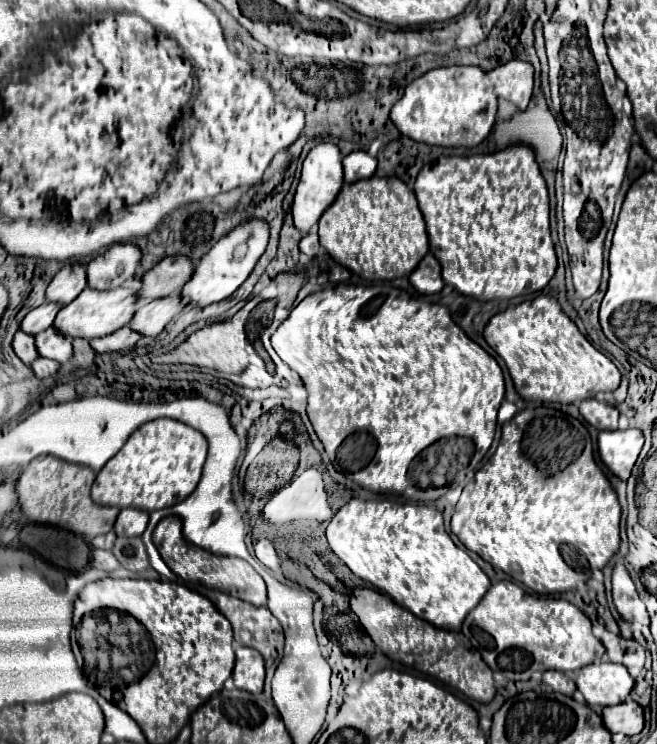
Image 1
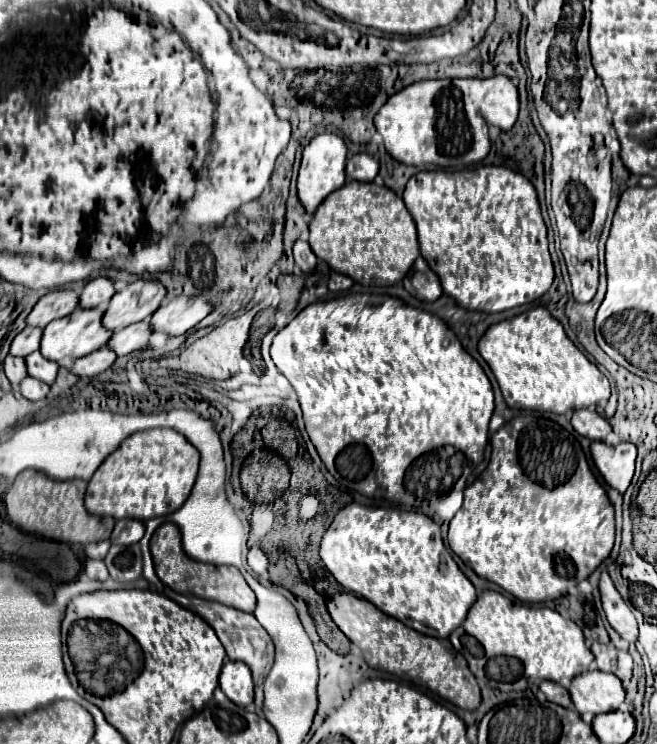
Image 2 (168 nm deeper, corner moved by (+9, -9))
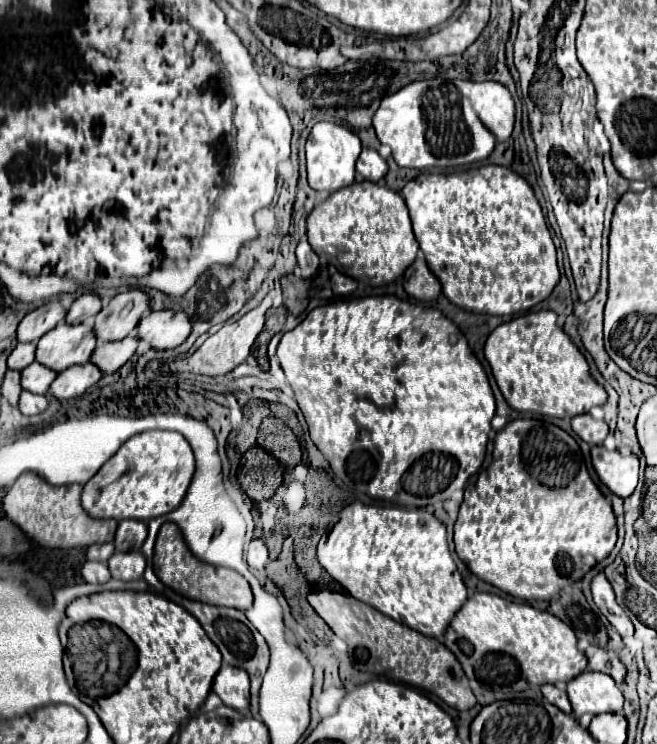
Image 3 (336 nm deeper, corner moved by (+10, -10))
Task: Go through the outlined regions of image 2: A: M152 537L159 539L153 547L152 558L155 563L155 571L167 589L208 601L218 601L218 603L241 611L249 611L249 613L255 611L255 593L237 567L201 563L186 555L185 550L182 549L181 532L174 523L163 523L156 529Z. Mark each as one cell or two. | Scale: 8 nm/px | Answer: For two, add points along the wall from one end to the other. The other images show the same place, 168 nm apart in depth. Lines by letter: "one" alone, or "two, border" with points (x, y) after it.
A: one

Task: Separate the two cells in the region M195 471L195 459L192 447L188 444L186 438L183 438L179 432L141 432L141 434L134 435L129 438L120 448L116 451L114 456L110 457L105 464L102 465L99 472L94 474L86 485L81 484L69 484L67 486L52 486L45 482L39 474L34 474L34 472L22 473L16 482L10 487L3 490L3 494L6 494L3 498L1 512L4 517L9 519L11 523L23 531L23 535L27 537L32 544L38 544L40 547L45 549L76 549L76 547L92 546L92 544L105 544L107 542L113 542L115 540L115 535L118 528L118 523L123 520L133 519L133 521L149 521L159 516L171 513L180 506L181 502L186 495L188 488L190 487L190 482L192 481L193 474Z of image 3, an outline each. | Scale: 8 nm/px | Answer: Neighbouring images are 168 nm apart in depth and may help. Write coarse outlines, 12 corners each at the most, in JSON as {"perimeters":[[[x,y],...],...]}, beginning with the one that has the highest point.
{"perimeters":[[[179,432],[129,438],[81,492],[95,519],[149,521],[195,471]],[[34,472],[3,490],[1,512],[32,544],[113,542],[117,520],[81,505],[83,485]]]}

